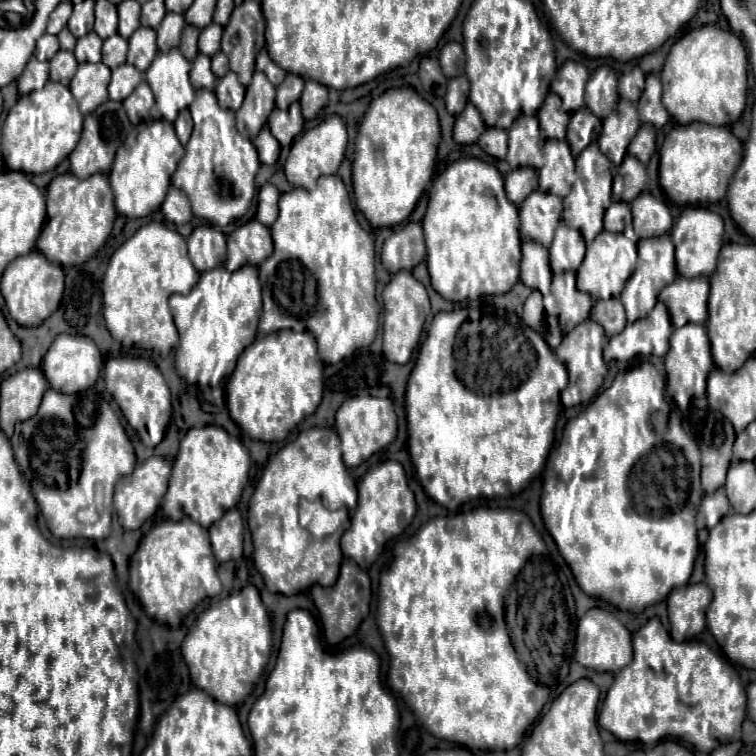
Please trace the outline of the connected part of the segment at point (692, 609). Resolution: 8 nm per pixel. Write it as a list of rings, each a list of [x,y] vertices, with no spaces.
[[[705,583],[685,585],[671,591],[667,601],[673,641],[689,641],[705,629],[705,609],[711,603],[711,589]]]

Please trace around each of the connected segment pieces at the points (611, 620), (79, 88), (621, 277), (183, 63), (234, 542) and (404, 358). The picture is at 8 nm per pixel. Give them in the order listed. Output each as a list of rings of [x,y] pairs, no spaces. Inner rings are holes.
[[[589,609],[577,623],[577,639],[575,639],[575,659],[589,669],[595,671],[611,671],[617,673],[625,665],[631,663],[633,659],[633,649],[631,649],[631,633],[627,627],[613,617],[605,609]]]
[[[81,63],[71,79],[71,93],[79,103],[83,115],[93,113],[103,101],[107,101],[107,85],[111,81],[111,69],[103,63]]]
[[[599,233],[595,241],[587,247],[587,255],[583,265],[577,271],[577,289],[589,293],[593,299],[607,299],[619,297],[623,291],[625,281],[633,275],[637,263],[637,247],[635,241],[629,241],[623,233]]]
[[[171,49],[171,53],[157,53],[149,69],[145,71],[145,81],[151,85],[155,95],[155,105],[150,111],[153,120],[175,121],[179,111],[187,109],[195,97],[195,89],[189,81],[191,63]]]
[[[229,509],[223,519],[209,527],[211,547],[219,563],[239,559],[243,553],[243,519],[237,509]]]
[[[399,271],[385,285],[383,293],[383,355],[393,363],[407,363],[415,345],[419,343],[425,317],[429,313],[429,297],[425,287],[409,273]]]

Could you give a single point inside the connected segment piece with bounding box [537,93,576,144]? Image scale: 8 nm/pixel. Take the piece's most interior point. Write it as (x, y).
(553, 122)

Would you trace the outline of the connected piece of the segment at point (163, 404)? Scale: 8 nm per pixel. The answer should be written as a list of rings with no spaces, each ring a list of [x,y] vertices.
[[[129,355],[111,357],[105,363],[103,379],[105,389],[113,395],[127,423],[143,437],[145,445],[155,447],[157,443],[161,443],[171,419],[171,395],[157,365],[143,357],[129,357]]]

